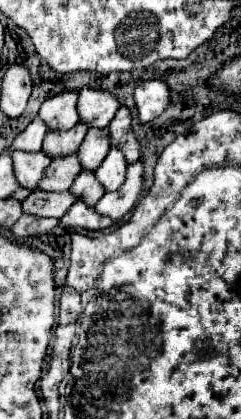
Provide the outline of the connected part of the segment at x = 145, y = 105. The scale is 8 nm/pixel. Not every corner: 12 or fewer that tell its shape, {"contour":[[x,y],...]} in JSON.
{"contour":[[163,80],[141,82],[135,104],[141,122],[151,122],[169,106]]}

